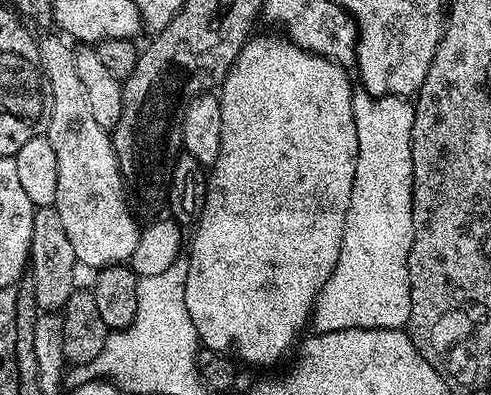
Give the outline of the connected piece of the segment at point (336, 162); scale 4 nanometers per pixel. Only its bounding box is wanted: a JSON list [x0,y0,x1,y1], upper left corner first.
[184,36,358,365]

